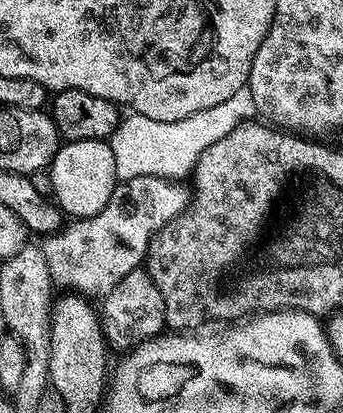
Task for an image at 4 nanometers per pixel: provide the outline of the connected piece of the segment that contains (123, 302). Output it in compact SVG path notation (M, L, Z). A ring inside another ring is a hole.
M145 267L132 270L132 274L124 274L124 278L112 286L110 293L101 301L100 315L107 345L118 354L129 353L143 340L163 335L166 328L164 298Z

